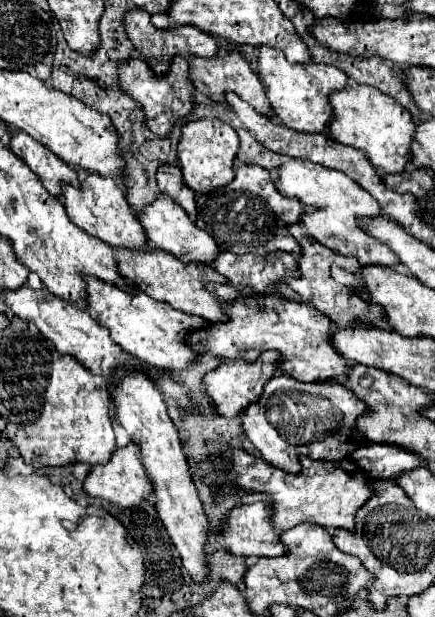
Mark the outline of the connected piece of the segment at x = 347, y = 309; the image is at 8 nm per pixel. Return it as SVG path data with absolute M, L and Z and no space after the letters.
M303 236L303 238L299 240L299 244L301 244L301 250L303 250L303 256L301 256L301 260L299 260L301 278L285 278L285 282L287 282L287 286L291 286L291 288L303 298L303 302L311 304L311 306L317 308L319 312L325 312L325 314L331 318L333 328L335 328L335 326L339 326L339 328L341 328L341 326L349 326L349 322L353 322L353 318L363 320L363 322L369 322L369 324L375 324L375 326L387 326L385 320L383 320L383 314L375 314L375 310L377 310L375 306L367 306L367 304L359 302L357 294L349 294L349 292L345 290L345 286L339 286L339 284L331 278L331 274L329 274L329 268L331 268L333 264L337 264L337 262L339 262L339 266L357 272L357 270L361 268L361 264L359 264L355 258L347 258L347 260L345 260L345 258L337 256L335 252L331 252L329 248L321 246L317 240L309 238L309 236Z

